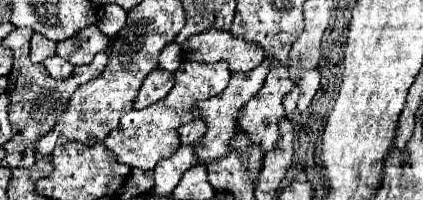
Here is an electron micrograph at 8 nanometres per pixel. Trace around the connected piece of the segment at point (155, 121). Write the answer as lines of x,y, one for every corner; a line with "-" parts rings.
183,61
181,67
175,71
175,85
173,85
171,93
163,101
159,101
151,107
145,107
141,111
131,109
129,113
125,113
121,117
119,129
113,129
111,135
103,143
107,145
107,149
111,149
115,153
115,157
121,163
125,163
129,167
155,169
159,159
171,157
175,153
175,149
179,147
177,127
191,121
191,115
185,115
185,111
193,109
195,103
201,99
219,95
227,87
229,77
231,77
231,71
227,69
225,61
217,61
211,65
197,63
197,61

